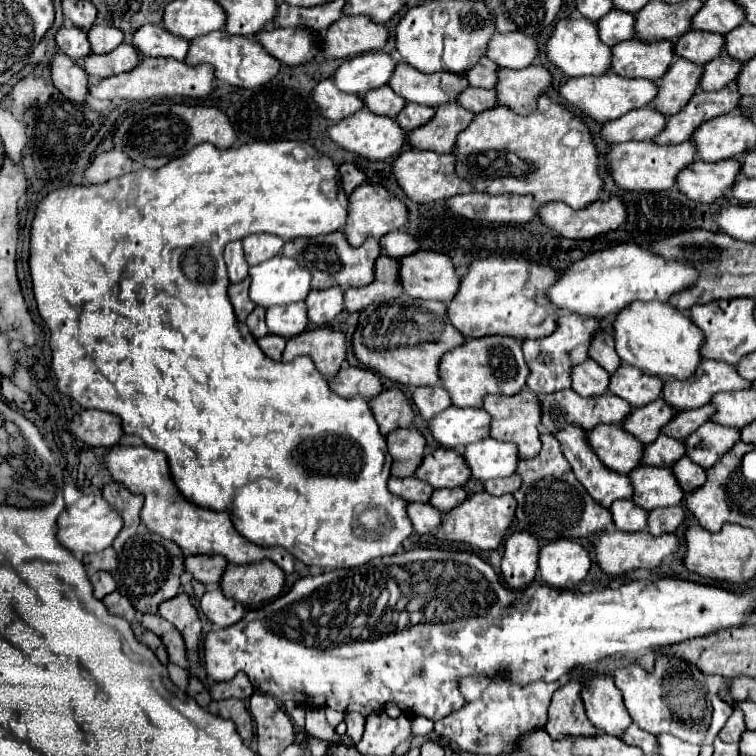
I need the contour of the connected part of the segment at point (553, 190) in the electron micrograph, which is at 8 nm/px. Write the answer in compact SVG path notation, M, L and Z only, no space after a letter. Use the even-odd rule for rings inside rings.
M540 96L538 108L528 116L514 114L508 106L496 106L478 114L458 136L454 154L458 156L456 174L470 180L476 192L532 194L540 206L564 202L578 210L600 200L604 188L600 180L600 152L590 128L582 116L548 96Z

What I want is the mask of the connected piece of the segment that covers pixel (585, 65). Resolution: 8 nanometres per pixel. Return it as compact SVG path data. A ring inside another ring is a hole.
M588 18L560 20L546 44L546 54L566 76L600 76L610 70L610 46L600 40L598 26Z

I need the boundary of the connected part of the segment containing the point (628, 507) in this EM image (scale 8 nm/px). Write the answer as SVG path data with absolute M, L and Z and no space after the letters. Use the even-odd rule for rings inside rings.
M616 500L610 508L614 526L624 532L636 532L646 530L646 510L636 506L632 500Z

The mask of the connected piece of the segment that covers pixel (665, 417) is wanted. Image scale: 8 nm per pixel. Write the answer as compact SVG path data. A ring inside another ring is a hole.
M660 396L654 402L632 410L632 414L624 420L624 430L634 434L638 440L642 438L642 442L650 444L654 442L654 438L660 436L662 426L666 426L676 414L678 410L674 410L674 406L670 406Z

